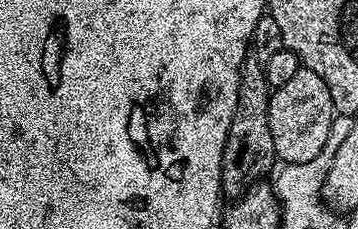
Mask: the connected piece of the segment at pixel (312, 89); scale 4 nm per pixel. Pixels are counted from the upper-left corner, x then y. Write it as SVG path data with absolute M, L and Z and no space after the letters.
M301 68L287 84L272 90L270 100L270 136L274 136L274 152L281 163L306 164L314 156L324 153L324 146L332 134L334 111L330 88L318 72Z

